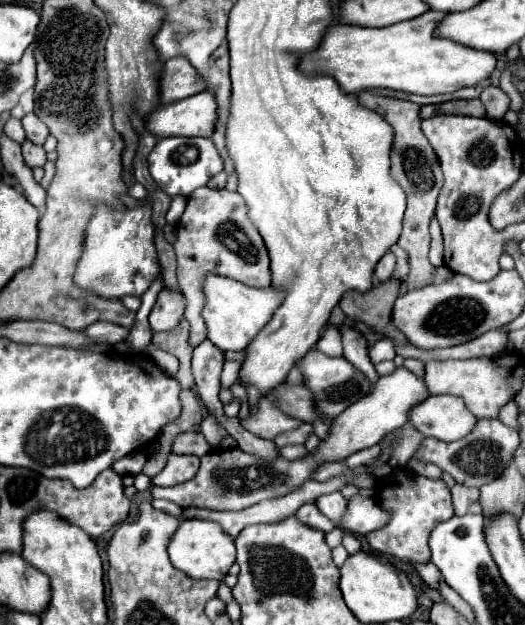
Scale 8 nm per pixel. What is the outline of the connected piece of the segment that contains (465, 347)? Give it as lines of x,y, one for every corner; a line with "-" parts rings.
503,329
497,331
487,331
485,335
457,345
449,349
435,349
435,351
425,351
417,349
411,343
395,343
395,351
401,357
413,357
423,363
429,361
447,361
447,359
473,359
473,357
495,357
507,351
507,333

